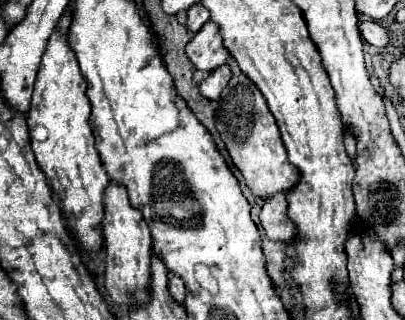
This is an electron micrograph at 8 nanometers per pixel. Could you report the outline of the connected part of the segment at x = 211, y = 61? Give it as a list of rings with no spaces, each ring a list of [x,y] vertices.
[[[206,22],[200,32],[196,32],[196,36],[186,44],[186,54],[196,70],[202,72],[212,72],[230,58],[230,52],[224,48],[222,36],[214,22]]]

